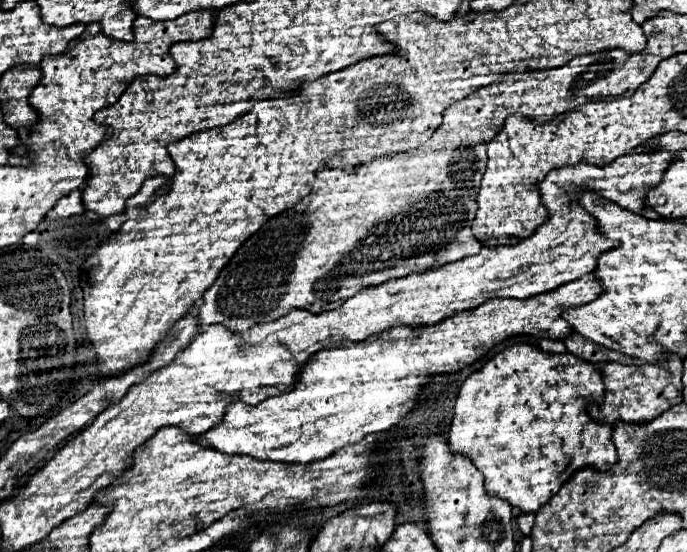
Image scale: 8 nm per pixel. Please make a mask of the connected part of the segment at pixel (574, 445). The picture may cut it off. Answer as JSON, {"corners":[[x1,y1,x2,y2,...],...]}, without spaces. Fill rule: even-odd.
{"corners":[[531,344,511,346,465,380,449,426,449,448,453,454,467,456,477,466,485,476,485,490,489,496,507,500,513,508,519,508,521,514,535,514,577,470,595,468,607,472,611,464,617,462,611,440,613,428,609,424,595,424,587,412,591,402,603,402,603,392,605,386,599,372,569,352,547,354]]}

